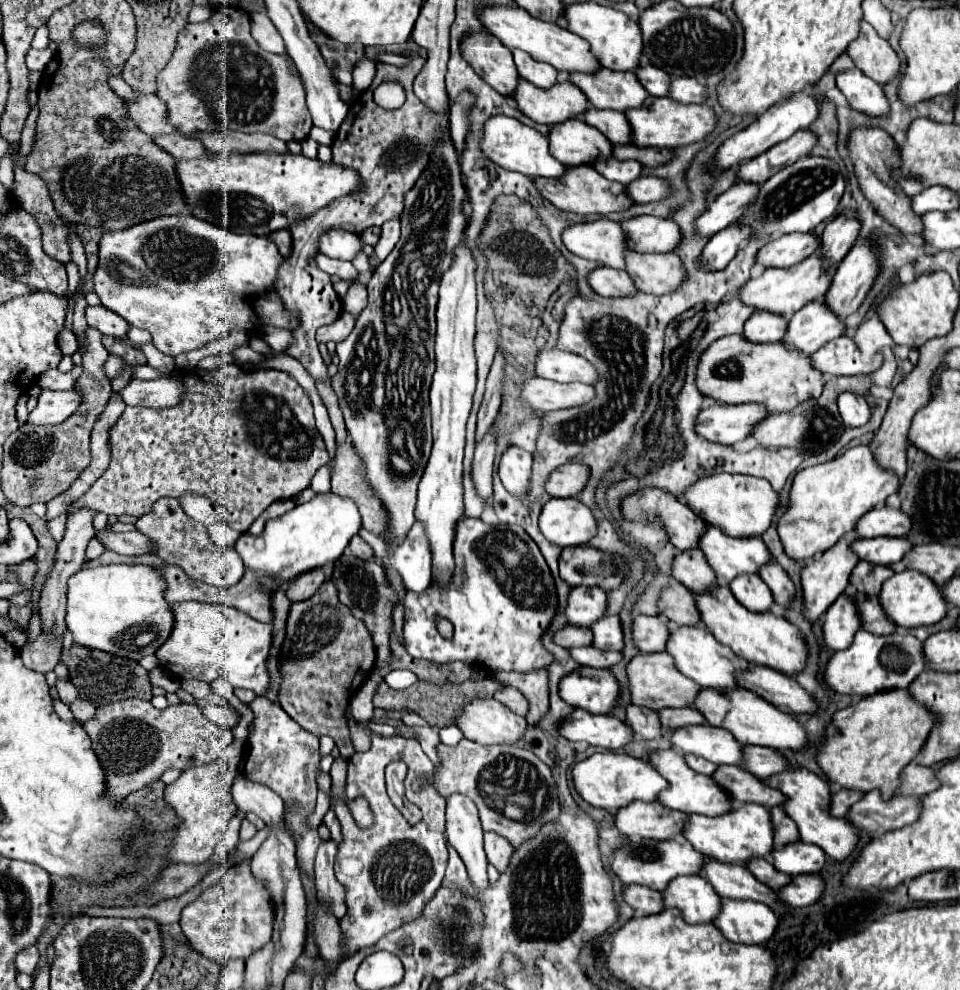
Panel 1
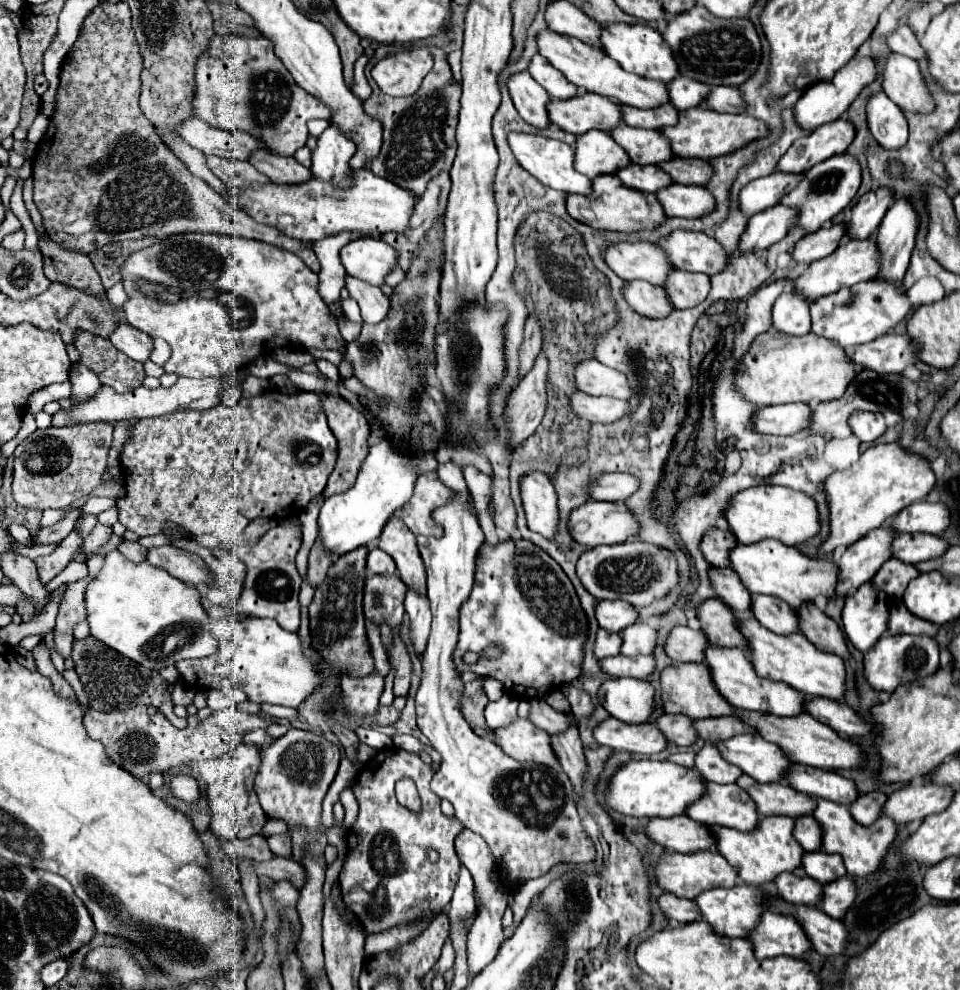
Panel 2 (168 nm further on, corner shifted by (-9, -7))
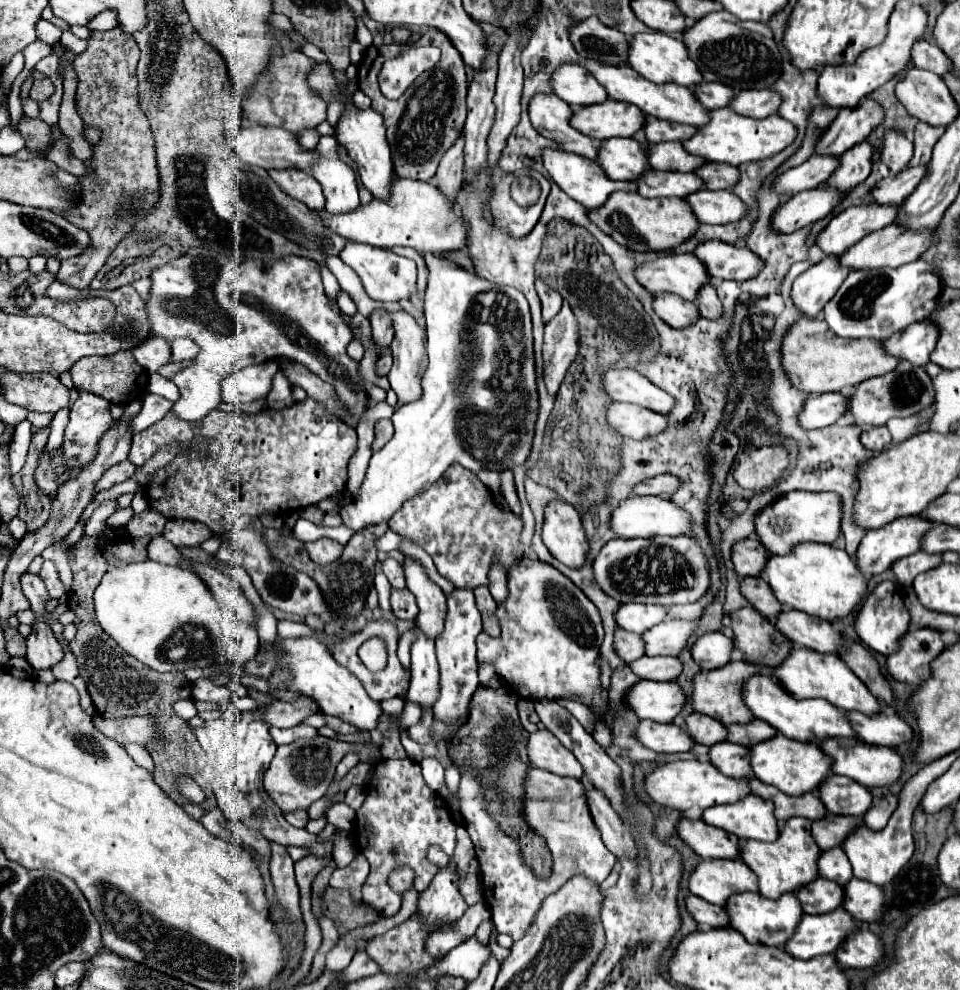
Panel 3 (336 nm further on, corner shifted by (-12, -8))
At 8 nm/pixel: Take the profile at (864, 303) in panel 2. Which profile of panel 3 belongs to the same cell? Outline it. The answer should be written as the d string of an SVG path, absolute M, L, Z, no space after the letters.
M925 260L909 262L901 268L851 272L837 294L825 304L823 314L829 330L843 338L885 340L913 322L925 320L941 292L941 280Z

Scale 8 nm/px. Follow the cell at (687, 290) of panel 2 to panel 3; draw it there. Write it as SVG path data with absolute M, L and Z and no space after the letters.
M705 284L699 290L697 308L699 308L699 314L705 316L705 318L717 318L717 316L721 316L721 302L719 302L719 298L715 294L715 288L711 284Z

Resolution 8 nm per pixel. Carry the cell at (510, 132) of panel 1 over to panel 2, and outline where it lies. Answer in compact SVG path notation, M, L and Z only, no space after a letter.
M510 133L508 137L510 149L516 157L516 161L534 177L538 177L538 181L542 181L544 185L564 191L564 193L578 193L578 195L590 195L592 193L592 179L588 179L586 175L578 173L574 169L574 147L562 143L562 141L554 141L542 135L528 135L528 133Z

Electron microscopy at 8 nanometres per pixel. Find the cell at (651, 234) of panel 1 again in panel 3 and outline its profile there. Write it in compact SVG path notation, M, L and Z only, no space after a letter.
M705 240L693 252L707 268L707 274L717 280L749 280L759 274L763 262L749 248L735 244Z

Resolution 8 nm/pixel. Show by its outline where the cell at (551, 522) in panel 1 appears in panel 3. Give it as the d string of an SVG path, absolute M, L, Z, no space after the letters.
M633 496L621 500L619 506L611 512L611 530L621 538L655 538L655 536L681 536L689 532L689 514L679 510L669 500L659 496Z

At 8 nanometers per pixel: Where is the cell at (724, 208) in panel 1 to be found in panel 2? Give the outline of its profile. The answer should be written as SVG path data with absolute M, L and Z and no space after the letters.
M776 171L768 177L750 181L740 193L740 207L742 211L752 217L768 207L780 203L780 199L790 193L802 181L802 173L782 173Z

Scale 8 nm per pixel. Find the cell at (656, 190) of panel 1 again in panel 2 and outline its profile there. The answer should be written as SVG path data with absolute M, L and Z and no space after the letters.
M674 183L666 189L660 189L656 197L662 203L668 217L698 219L698 217L710 215L716 209L714 197L706 187Z

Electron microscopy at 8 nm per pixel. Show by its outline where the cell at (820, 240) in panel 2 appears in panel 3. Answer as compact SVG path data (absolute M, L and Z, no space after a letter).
M853 206L837 214L819 234L817 246L825 256L839 256L865 234L893 224L897 206Z

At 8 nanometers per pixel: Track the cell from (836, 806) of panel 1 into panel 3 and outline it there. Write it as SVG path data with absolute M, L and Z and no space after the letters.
M893 794L883 796L881 800L873 802L871 808L865 812L865 816L863 816L865 826L871 828L871 830L881 830L881 828L885 828L887 820L889 820L891 814L895 812L895 808L897 808L897 798L895 798Z

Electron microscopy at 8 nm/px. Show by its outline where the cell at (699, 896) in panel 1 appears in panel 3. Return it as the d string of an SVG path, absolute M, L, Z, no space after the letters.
M741 892L727 900L725 912L729 914L731 928L741 932L749 944L763 944L763 946L783 946L783 942L787 938L791 938L801 914L803 914L799 900L791 892L781 894L781 898L777 898L777 900L761 898L759 892Z

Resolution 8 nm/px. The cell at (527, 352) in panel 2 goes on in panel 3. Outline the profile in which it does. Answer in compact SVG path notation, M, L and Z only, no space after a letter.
M539 278L535 280L535 288L541 300L541 308L543 308L543 324L547 324L553 316L559 314L563 300L559 294L555 294L555 290L549 290L549 286L545 286Z

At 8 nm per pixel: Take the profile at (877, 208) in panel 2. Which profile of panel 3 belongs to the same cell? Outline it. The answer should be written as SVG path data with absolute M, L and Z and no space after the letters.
M925 166L917 168L905 168L893 178L883 178L869 194L869 204L881 204L881 206L899 206L919 184L919 180L925 174Z

